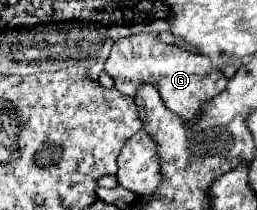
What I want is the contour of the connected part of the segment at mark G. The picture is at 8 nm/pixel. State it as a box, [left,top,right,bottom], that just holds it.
[106,33,228,121]

